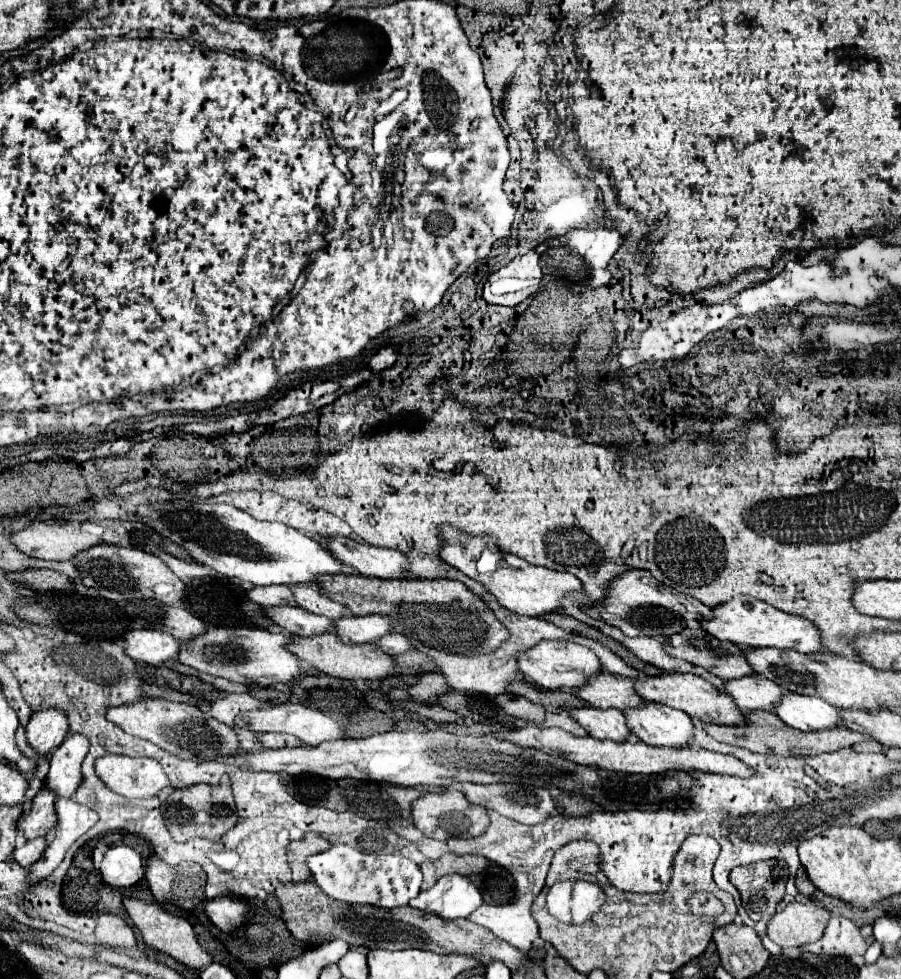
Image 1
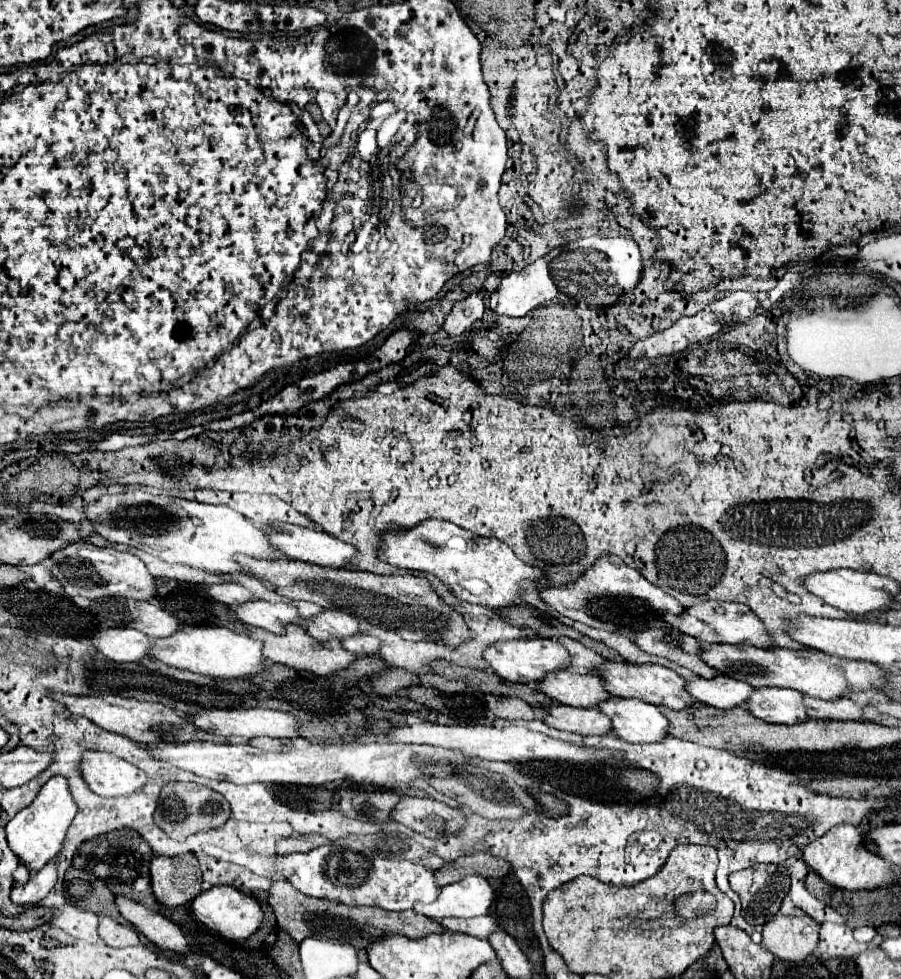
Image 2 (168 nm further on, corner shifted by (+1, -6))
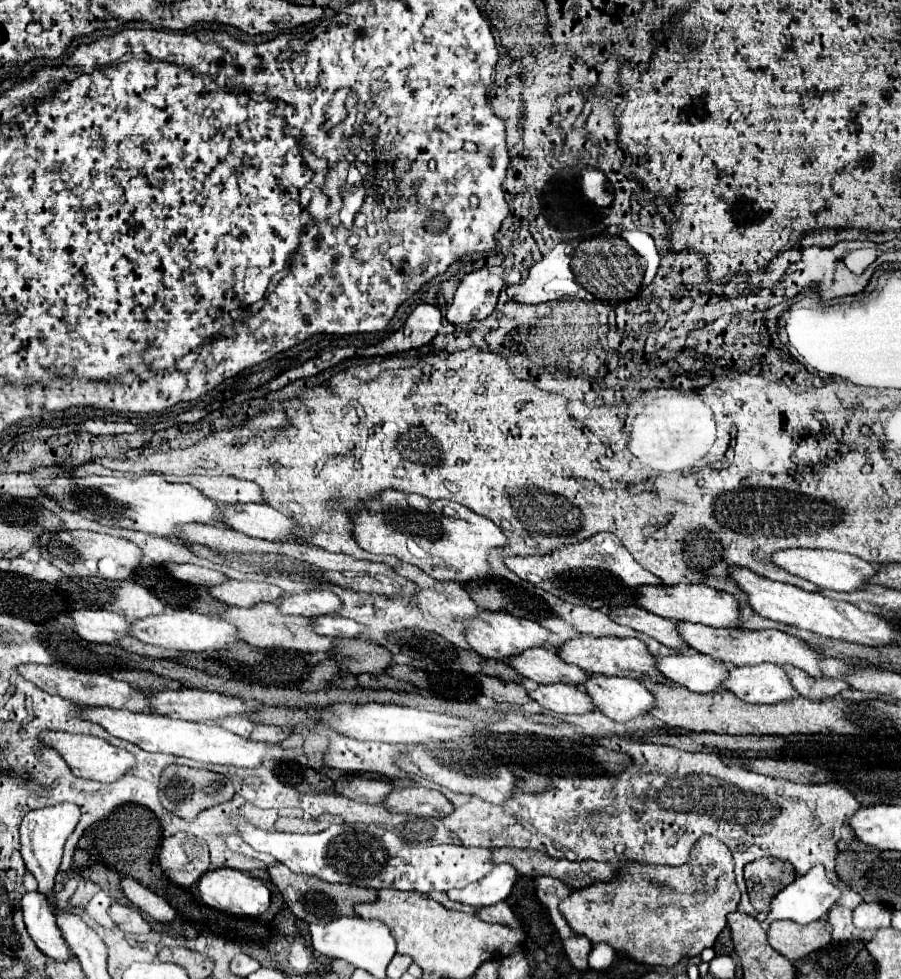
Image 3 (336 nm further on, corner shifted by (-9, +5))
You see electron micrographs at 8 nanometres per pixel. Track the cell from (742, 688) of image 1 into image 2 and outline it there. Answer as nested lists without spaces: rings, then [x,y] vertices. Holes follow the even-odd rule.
[[[718,674],[710,680],[698,676],[696,680],[686,682],[686,692],[694,696],[700,704],[726,710],[734,706],[744,706],[752,694],[752,686],[746,686],[746,682],[728,678],[726,674]]]

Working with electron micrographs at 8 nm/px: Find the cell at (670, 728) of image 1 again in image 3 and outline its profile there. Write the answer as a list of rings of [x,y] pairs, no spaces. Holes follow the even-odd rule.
[[[590,675],[584,689],[598,711],[618,723],[628,723],[638,715],[648,715],[656,705],[654,695],[640,681],[630,677]]]

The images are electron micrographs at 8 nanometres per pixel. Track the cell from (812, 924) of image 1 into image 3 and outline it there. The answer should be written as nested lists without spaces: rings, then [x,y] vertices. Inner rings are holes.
[[[784,919],[770,923],[768,941],[778,953],[790,961],[796,961],[816,949],[822,949],[830,941],[830,933],[832,927],[826,919],[818,919],[808,925],[798,925]]]

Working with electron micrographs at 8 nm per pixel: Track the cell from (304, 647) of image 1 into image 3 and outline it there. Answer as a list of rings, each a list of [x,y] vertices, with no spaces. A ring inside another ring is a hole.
[[[262,603],[250,609],[230,607],[222,617],[228,619],[228,623],[236,625],[242,641],[260,649],[286,649],[286,651],[292,649],[292,651],[302,651],[302,653],[328,653],[334,647],[334,639],[326,635],[318,635],[310,619],[284,615],[274,603]]]

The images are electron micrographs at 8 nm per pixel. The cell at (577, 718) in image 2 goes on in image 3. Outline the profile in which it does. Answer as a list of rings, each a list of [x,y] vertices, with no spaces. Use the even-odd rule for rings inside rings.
[[[540,685],[536,691],[530,691],[532,699],[542,705],[544,711],[550,713],[590,713],[596,711],[592,699],[582,687],[570,685]]]

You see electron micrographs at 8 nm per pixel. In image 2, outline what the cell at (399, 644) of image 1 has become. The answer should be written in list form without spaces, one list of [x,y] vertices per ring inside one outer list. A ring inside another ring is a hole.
[[[356,634],[354,638],[342,638],[340,642],[346,646],[346,650],[354,654],[376,654],[380,650],[380,640],[368,634]]]

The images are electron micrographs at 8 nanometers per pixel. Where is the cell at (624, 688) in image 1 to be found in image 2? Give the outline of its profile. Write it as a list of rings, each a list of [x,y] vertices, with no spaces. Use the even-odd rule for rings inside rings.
[[[558,670],[558,674],[548,674],[538,682],[538,690],[552,700],[576,708],[594,708],[598,702],[610,698],[596,674],[574,674],[568,670]]]

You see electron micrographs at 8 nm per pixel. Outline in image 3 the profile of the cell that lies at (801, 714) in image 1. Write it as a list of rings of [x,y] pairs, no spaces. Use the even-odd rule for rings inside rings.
[[[762,663],[756,667],[730,667],[730,677],[726,679],[724,687],[730,689],[734,695],[738,695],[742,701],[760,703],[760,705],[782,703],[782,701],[790,701],[792,697],[796,697],[796,689],[790,677],[786,675],[786,671],[780,665],[772,665],[772,663]]]

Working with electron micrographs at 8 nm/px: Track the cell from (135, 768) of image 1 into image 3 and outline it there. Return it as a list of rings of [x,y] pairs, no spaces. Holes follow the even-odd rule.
[[[44,733],[40,735],[40,739],[50,745],[56,747],[56,751],[60,751],[60,755],[66,759],[66,763],[70,765],[72,773],[76,777],[84,777],[84,779],[94,779],[94,781],[104,781],[104,783],[112,783],[118,781],[120,777],[124,777],[134,765],[136,759],[132,753],[110,745],[108,741],[100,739],[100,737],[90,737],[90,735],[72,735],[72,733]]]

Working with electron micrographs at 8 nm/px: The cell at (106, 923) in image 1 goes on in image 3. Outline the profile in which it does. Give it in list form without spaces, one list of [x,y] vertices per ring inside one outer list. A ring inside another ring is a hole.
[[[112,903],[110,905],[110,917],[112,921],[126,933],[150,933],[150,925],[144,919],[144,915],[132,907],[132,905],[120,905],[120,903]]]

